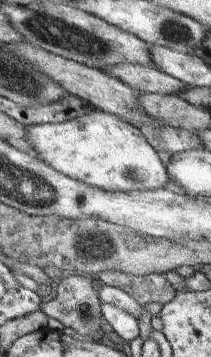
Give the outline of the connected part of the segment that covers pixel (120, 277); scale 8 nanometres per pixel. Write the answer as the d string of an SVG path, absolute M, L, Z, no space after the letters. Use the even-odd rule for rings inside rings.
M104 270L95 275L101 285L113 287L133 297L141 306L147 303L167 305L175 299L175 289L162 274L130 275L121 271Z

